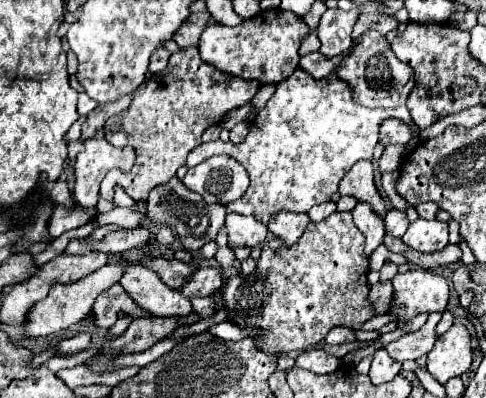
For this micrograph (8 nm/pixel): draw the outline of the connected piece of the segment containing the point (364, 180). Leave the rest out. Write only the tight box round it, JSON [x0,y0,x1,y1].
[339,161,387,219]

